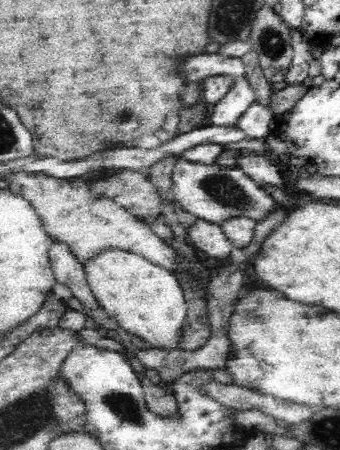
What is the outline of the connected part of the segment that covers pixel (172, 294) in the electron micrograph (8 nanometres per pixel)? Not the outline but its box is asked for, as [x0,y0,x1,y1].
[82,247,188,349]

